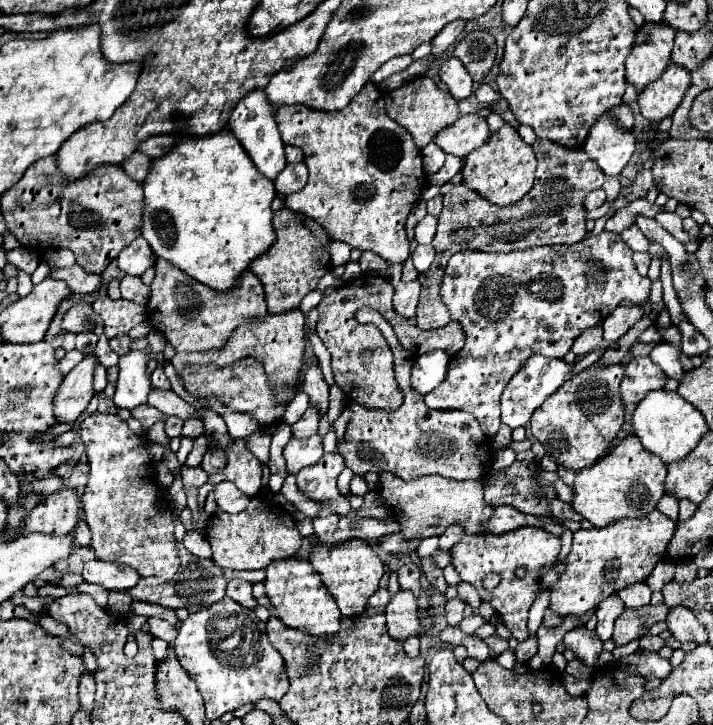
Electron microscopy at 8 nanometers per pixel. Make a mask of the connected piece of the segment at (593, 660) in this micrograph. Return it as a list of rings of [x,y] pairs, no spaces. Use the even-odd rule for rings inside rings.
[[[575,627],[563,635],[563,643],[567,649],[571,649],[587,667],[597,665],[597,657],[603,651],[601,639],[595,635],[595,631],[589,631],[587,627]]]

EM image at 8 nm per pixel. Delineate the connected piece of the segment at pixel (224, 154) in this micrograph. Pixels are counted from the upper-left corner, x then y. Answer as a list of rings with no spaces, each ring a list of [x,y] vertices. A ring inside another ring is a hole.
[[[219,131],[207,137],[175,133],[175,145],[161,157],[151,161],[151,171],[143,181],[145,211],[141,235],[151,245],[157,257],[171,261],[199,283],[225,291],[231,289],[237,277],[249,263],[265,253],[275,239],[271,201],[275,197],[273,181],[267,179],[255,165],[231,131]]]

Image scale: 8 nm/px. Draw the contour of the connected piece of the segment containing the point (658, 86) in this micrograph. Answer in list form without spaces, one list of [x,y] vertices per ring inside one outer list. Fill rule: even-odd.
[[[669,63],[663,75],[655,79],[655,83],[649,83],[639,93],[637,103],[639,103],[641,115],[649,121],[661,121],[663,117],[673,115],[689,83],[691,83],[689,71],[675,63]]]

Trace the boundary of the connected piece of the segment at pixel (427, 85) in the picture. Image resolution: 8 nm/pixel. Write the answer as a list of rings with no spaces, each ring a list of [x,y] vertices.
[[[427,75],[413,79],[413,81],[401,85],[399,89],[391,91],[389,99],[391,99],[391,103],[385,103],[387,115],[411,133],[411,137],[419,149],[429,145],[433,141],[433,137],[437,135],[437,131],[451,125],[459,117],[459,109],[457,109],[455,99],[451,99],[451,95],[447,91],[441,91],[435,85],[435,81]]]

